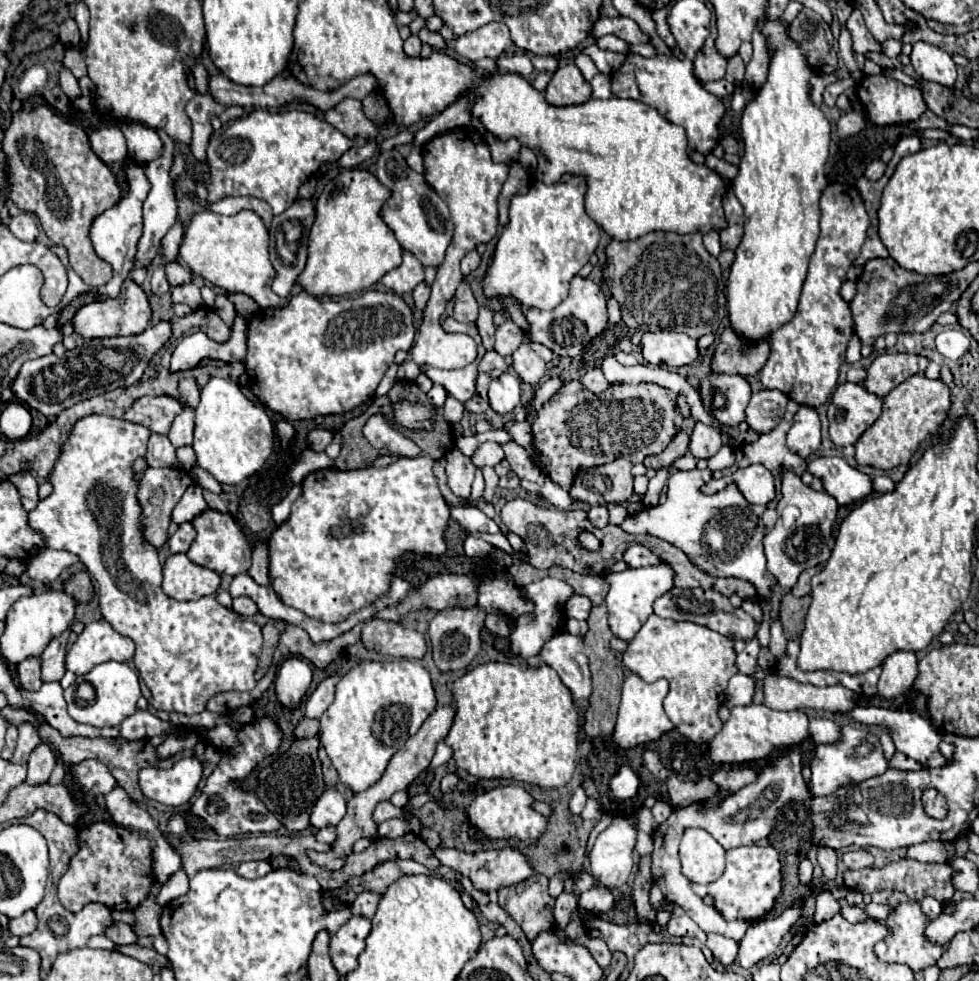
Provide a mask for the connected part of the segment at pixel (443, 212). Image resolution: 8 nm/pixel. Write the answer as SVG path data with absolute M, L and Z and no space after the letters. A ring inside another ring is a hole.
M397 149L379 153L375 175L383 185L393 191L381 215L385 223L393 229L401 247L405 251L411 251L423 263L423 267L439 269L445 259L445 249L453 239L453 221L445 201L441 201L441 197L427 185L423 175L409 169L405 157Z

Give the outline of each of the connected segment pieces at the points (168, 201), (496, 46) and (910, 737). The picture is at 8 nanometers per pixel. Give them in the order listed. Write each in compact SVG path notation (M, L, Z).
M157 131L155 133L161 137L163 141L163 151L161 155L147 163L145 165L145 175L149 177L149 183L151 183L151 189L149 189L149 195L143 203L143 237L139 239L139 249L137 249L137 257L135 257L135 263L143 263L143 265L149 265L155 255L157 255L157 249L159 249L159 243L163 239L163 235L171 229L171 225L175 223L177 219L177 199L175 199L175 193L173 193L173 185L171 185L171 179L169 179L169 169L173 165L173 139L165 133L165 131Z
M489 23L481 29L467 33L459 39L449 41L449 49L457 51L461 57L475 61L483 57L499 57L513 45L509 37L509 27L505 23Z
M855 707L847 715L851 715L853 719L857 719L865 725L879 725L879 727L885 725L885 727L889 727L893 731L893 741L895 741L897 751L917 759L923 767L941 767L947 761L947 757L943 757L943 753L939 751L941 733L937 731L937 727L929 719L923 719L915 711L891 711L891 709L881 709L881 707Z

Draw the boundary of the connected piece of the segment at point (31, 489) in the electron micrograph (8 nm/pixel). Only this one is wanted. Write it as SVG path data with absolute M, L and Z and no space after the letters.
M19 471L15 475L9 475L7 479L17 487L19 495L21 495L21 503L23 503L23 507L27 511L33 509L39 503L39 497L37 497L37 481L35 481L35 477L29 471Z

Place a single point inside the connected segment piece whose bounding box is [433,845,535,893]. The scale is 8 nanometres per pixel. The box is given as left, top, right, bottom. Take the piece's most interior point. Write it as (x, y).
(493, 869)

